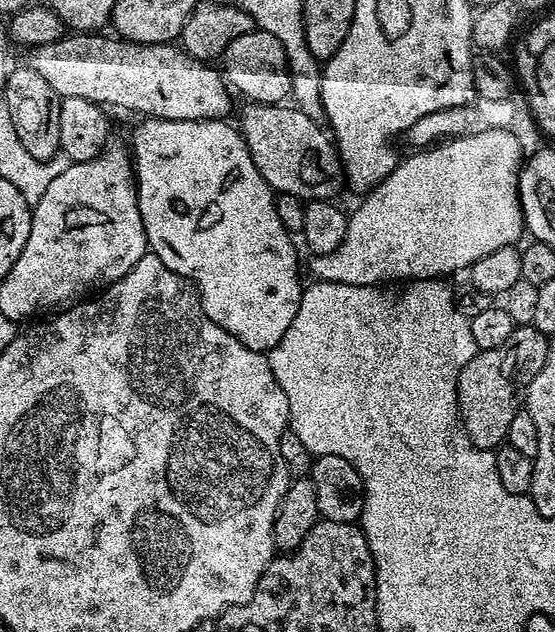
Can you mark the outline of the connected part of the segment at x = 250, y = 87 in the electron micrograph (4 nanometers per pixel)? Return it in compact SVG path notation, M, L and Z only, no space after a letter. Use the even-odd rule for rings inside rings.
M254 30L235 38L235 42L231 42L219 57L219 68L226 85L234 93L242 92L246 101L255 104L285 104L290 99L289 59L283 46L279 46L279 38L275 38L275 34Z

